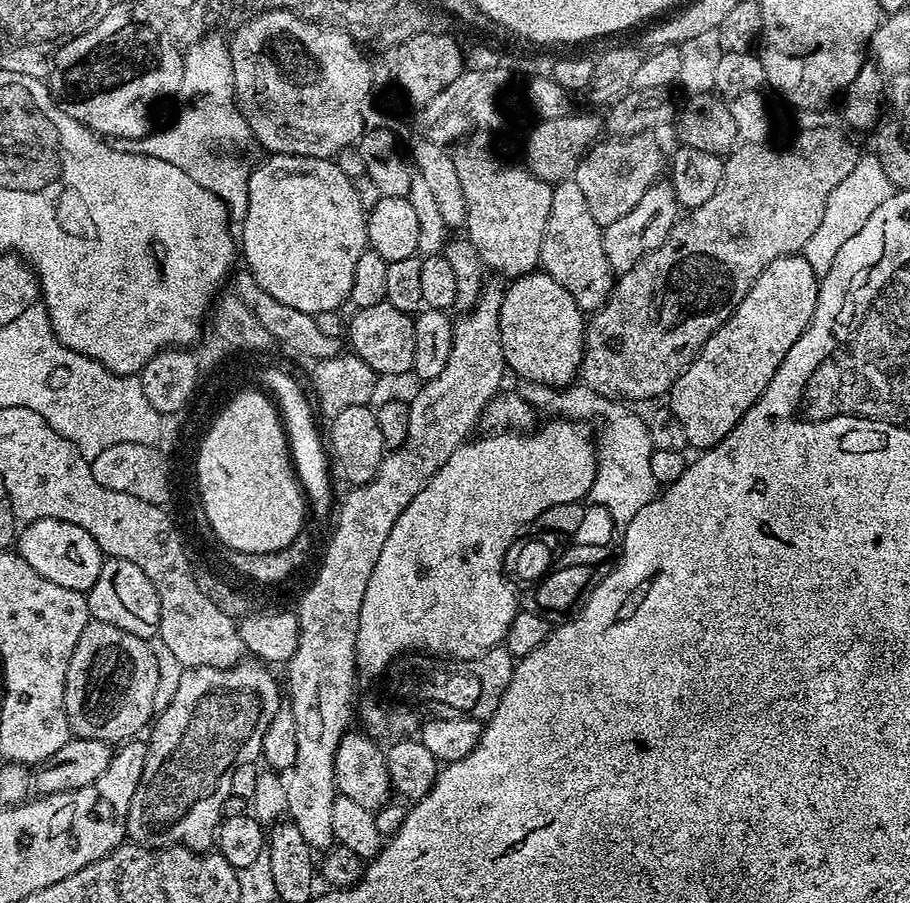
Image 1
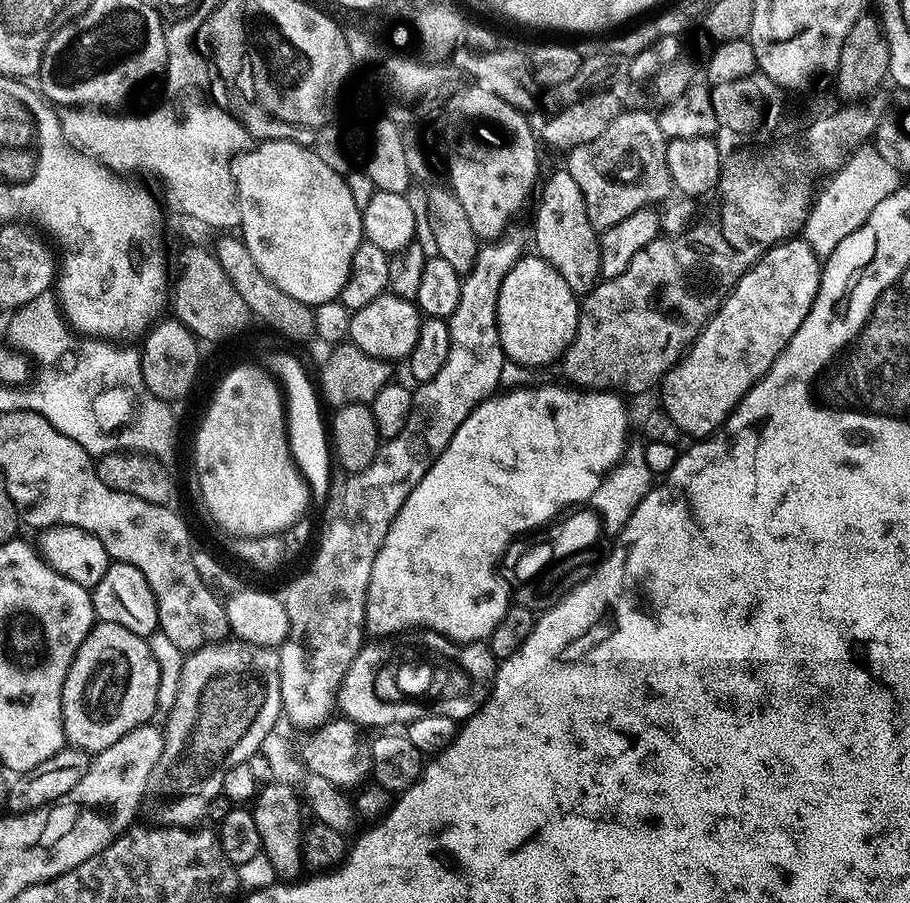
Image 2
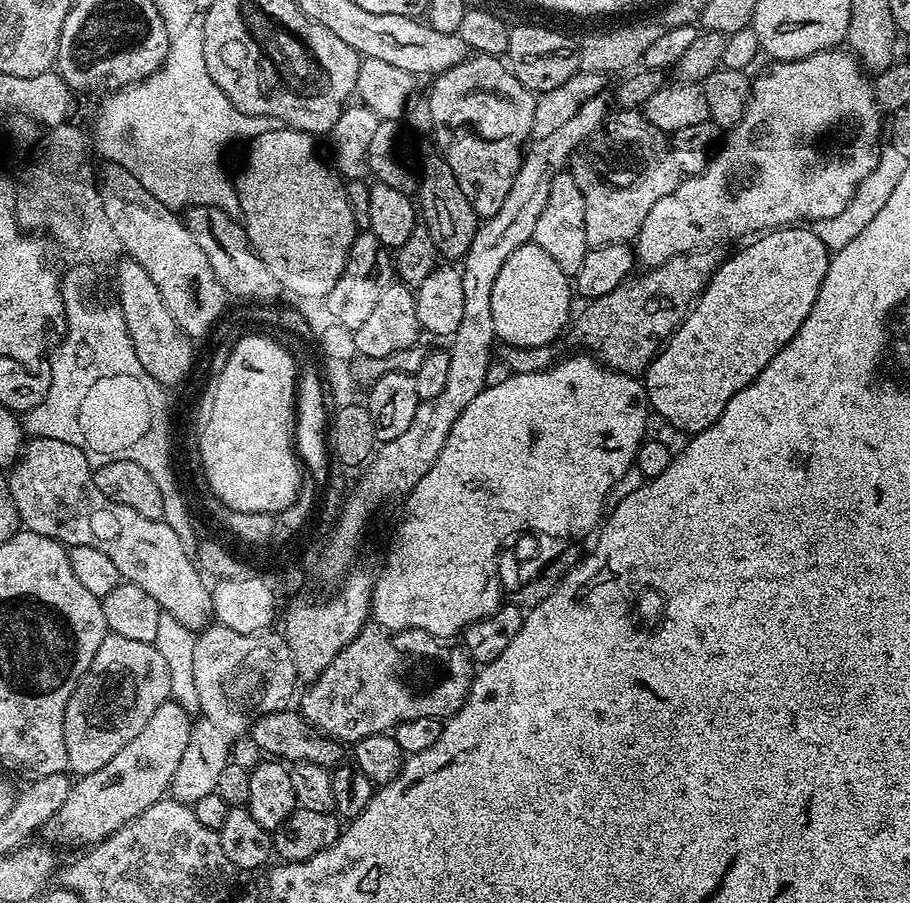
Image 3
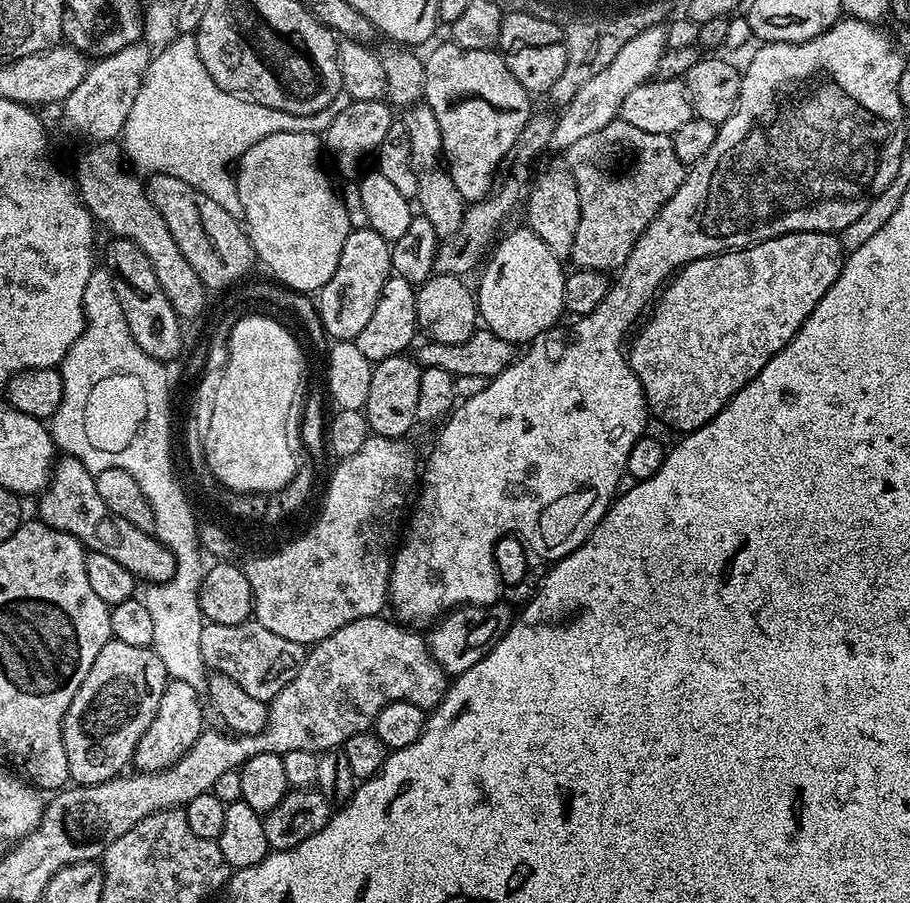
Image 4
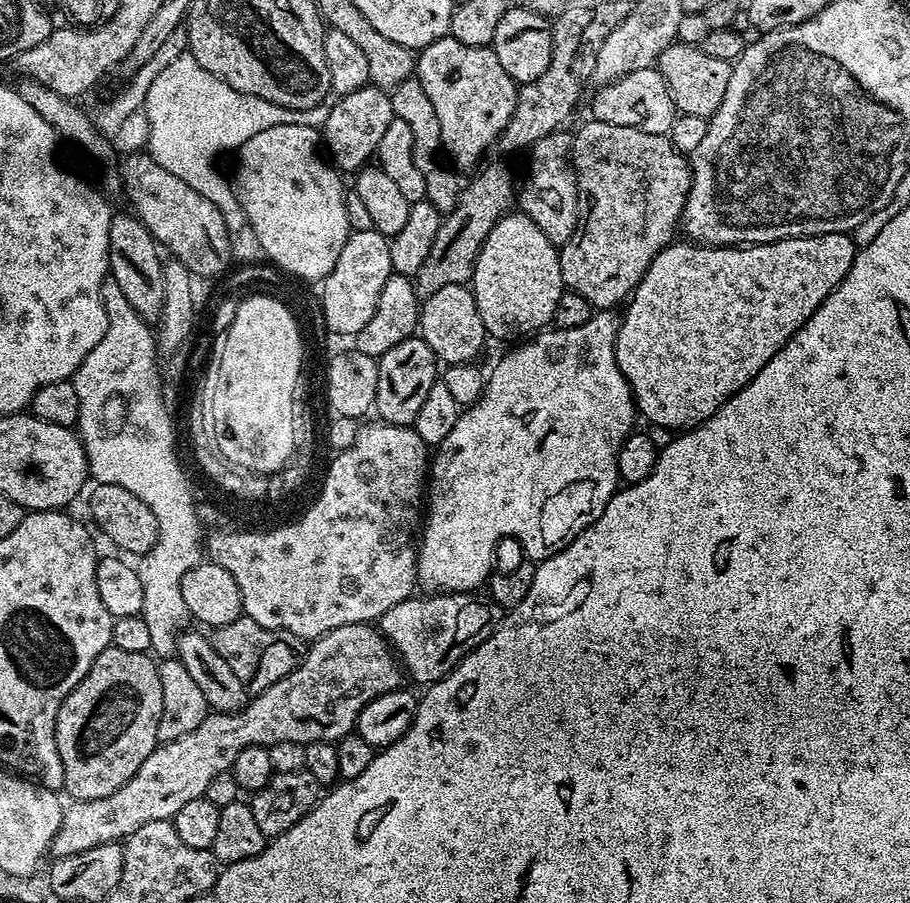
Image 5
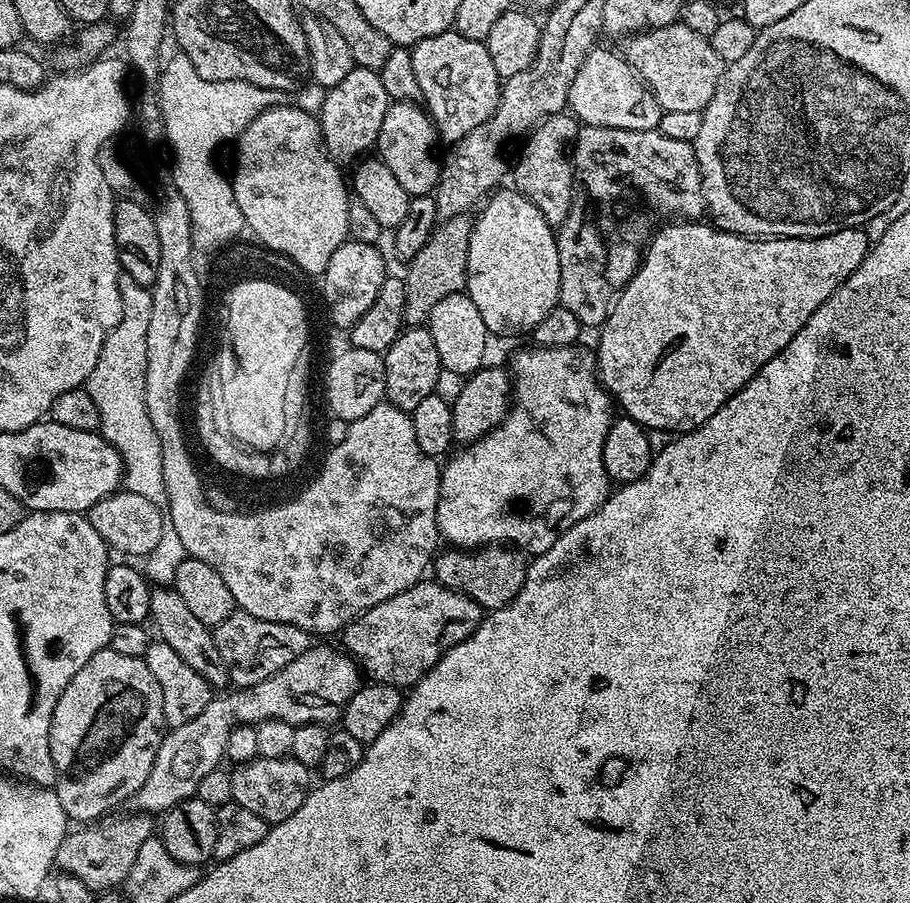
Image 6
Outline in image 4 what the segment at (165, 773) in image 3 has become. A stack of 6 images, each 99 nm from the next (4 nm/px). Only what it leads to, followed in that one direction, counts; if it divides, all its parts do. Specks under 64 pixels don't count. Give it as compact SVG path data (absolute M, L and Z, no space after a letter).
M169 679L166 690L162 694L162 702L158 706L158 714L154 722L150 722L146 734L142 734L136 747L135 767L142 772L161 772L177 764L206 730L203 707L205 708L202 694L194 690L194 686L181 680Z

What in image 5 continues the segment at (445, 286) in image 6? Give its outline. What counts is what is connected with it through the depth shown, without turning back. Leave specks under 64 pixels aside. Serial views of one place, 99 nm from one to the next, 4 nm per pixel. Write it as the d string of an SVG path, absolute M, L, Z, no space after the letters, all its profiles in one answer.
M488 168L477 180L463 185L460 197L452 211L440 221L438 238L434 238L434 246L426 262L422 262L422 270L414 277L416 295L428 297L442 286L455 284L467 285L476 269L476 259L494 226L503 216L513 211L518 200L518 180L512 177L508 168Z

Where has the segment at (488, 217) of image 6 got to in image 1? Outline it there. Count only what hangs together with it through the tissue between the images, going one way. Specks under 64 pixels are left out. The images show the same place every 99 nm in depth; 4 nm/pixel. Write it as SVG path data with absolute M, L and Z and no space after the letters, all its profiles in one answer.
M537 270L535 272L527 272L525 276L517 276L504 289L504 297L501 302L500 312L501 334L500 341L502 342L502 354L504 355L504 363L509 369L512 368L517 373L515 374L521 380L533 380L536 383L548 384L550 387L557 389L567 388L577 379L580 363L584 357L584 330L586 327L585 313L581 312L580 307L574 302L572 295L562 286L558 286L558 282L554 282L554 278L550 278L547 272Z

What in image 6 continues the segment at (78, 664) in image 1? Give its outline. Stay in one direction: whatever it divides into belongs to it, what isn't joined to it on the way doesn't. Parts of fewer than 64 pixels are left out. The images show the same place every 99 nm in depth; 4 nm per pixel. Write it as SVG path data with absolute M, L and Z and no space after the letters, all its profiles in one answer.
M110 647L98 650L98 654L94 654L94 658L90 658L90 662L86 662L86 666L82 666L82 670L78 670L78 674L74 674L74 678L70 678L66 690L62 690L62 694L58 698L58 706L54 706L52 725L50 726L50 754L54 758L54 770L56 771L55 791L69 821L99 821L101 818L107 817L109 815L107 812L119 802L120 791L127 784L132 790L140 788L142 782L146 782L146 778L150 774L150 766L154 766L154 758L158 754L158 746L164 741L165 731L166 725L162 714L162 689L154 679L154 674L150 674L150 666L146 666L146 662L142 658L129 658L127 654L118 654L118 650Z

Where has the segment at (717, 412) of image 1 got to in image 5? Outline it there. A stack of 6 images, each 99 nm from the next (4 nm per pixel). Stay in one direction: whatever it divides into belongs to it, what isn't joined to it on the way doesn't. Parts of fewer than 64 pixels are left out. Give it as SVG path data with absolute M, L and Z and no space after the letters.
M835 232L821 236L794 236L791 240L775 240L772 244L722 248L714 248L711 244L683 243L669 244L652 259L652 265L646 270L646 274L637 284L635 292L632 293L623 309L625 312L622 312L616 339L618 366L622 370L626 382L632 388L632 399L639 415L643 419L645 416L649 425L657 424L673 430L687 430L704 424L734 393L741 392L759 374L762 366L766 366L766 362L770 362L770 358L774 358L774 354L778 354L778 350L782 350L782 346L786 346L786 342L792 340L792 335L812 317L814 310L818 310L818 306L837 288L842 282L842 278L846 278L858 251L855 240L847 232Z

